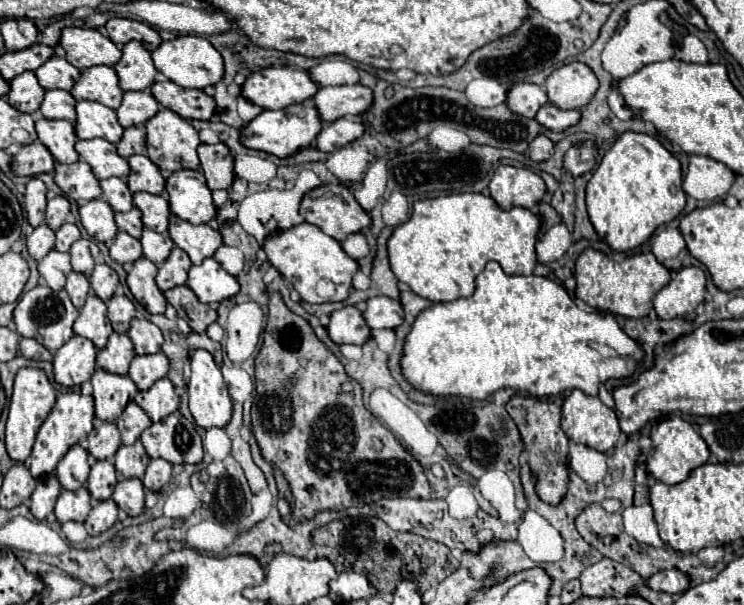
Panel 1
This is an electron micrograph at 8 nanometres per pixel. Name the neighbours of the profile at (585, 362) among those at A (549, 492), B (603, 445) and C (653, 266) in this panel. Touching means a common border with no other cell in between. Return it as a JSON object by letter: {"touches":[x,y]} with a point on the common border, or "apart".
{"A":{"touches":[535,396]},"B":{"touches":[581,391]},"C":{"touches":[603,311]}}

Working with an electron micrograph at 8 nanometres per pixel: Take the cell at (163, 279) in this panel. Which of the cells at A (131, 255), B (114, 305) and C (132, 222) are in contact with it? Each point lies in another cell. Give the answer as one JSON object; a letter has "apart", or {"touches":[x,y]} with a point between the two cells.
{"A":"apart","B":"apart","C":"apart"}

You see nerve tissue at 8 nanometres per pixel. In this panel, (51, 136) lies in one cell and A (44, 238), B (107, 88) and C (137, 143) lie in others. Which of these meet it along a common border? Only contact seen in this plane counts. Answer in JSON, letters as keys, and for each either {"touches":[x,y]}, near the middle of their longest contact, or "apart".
{"A":"apart","B":"apart","C":"apart"}

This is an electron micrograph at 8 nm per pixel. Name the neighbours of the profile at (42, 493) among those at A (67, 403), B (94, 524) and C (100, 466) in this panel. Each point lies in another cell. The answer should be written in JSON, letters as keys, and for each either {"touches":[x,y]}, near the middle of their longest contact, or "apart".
{"A":{"touches":[46,475]},"B":"apart","C":"apart"}

